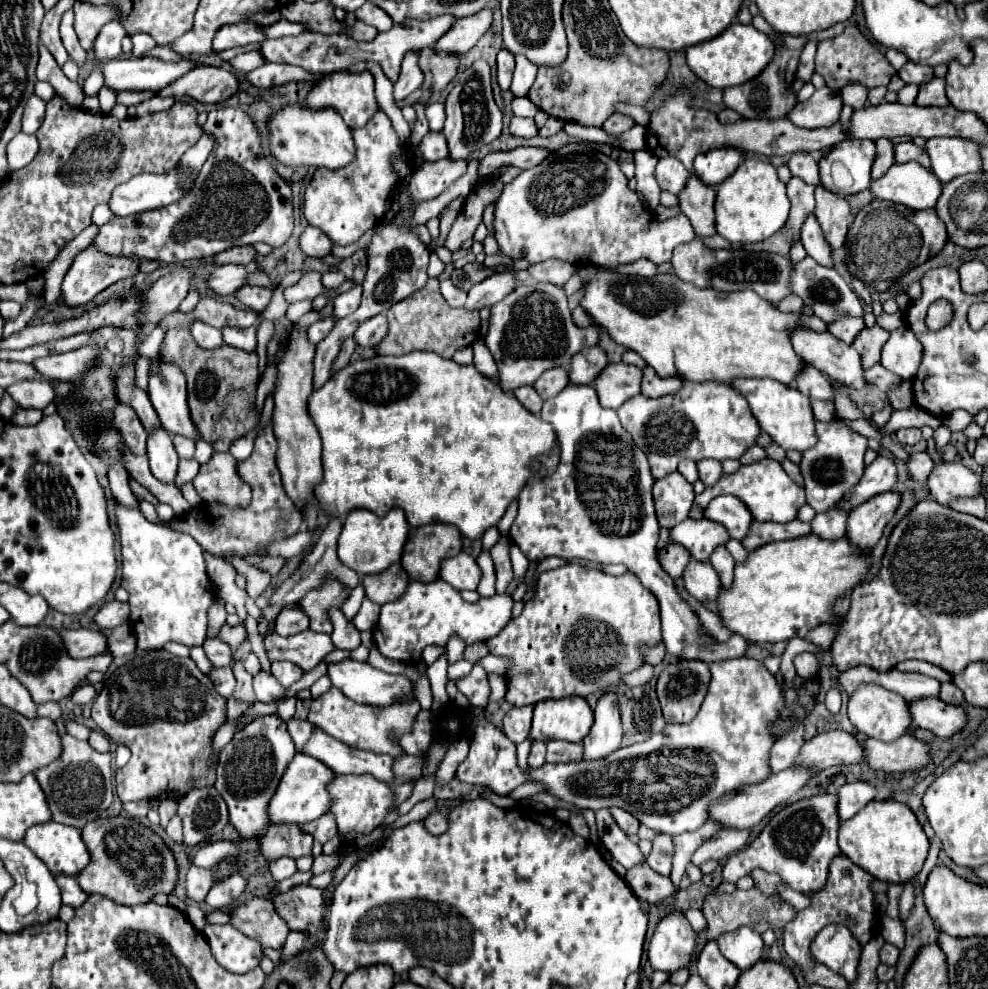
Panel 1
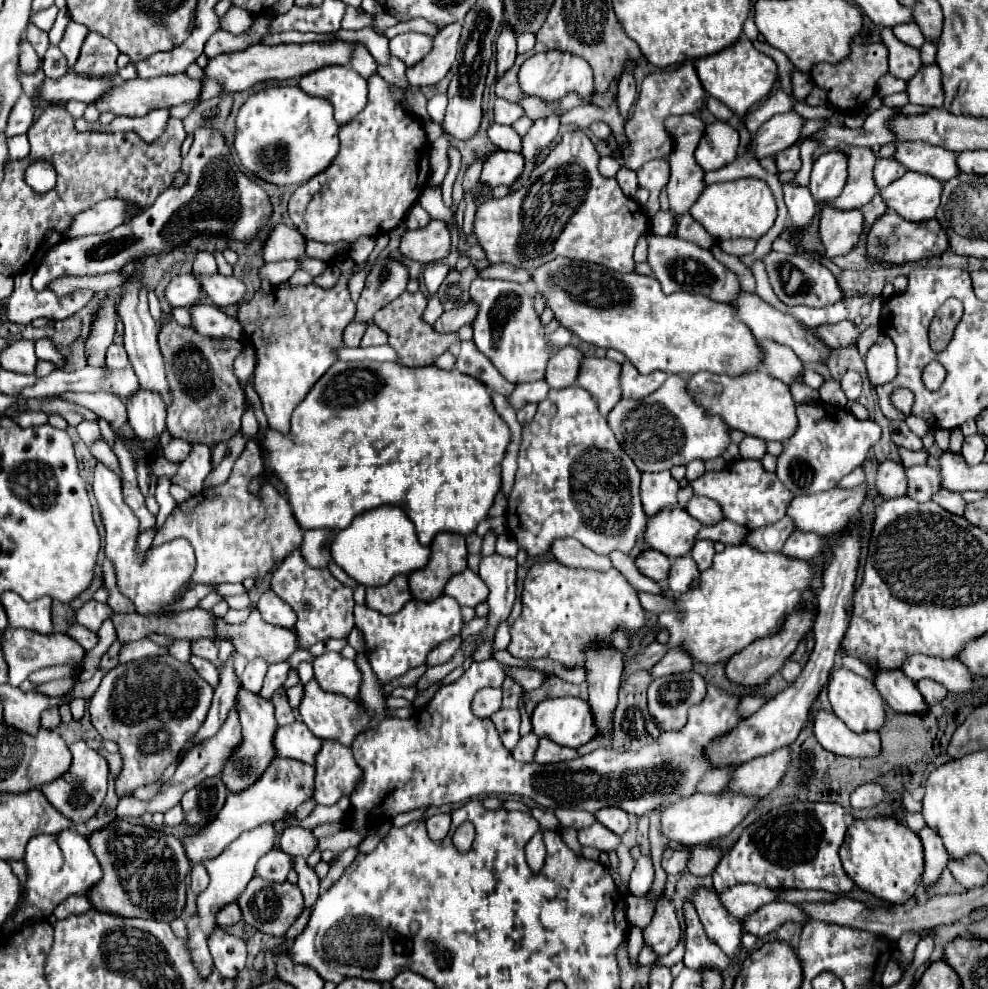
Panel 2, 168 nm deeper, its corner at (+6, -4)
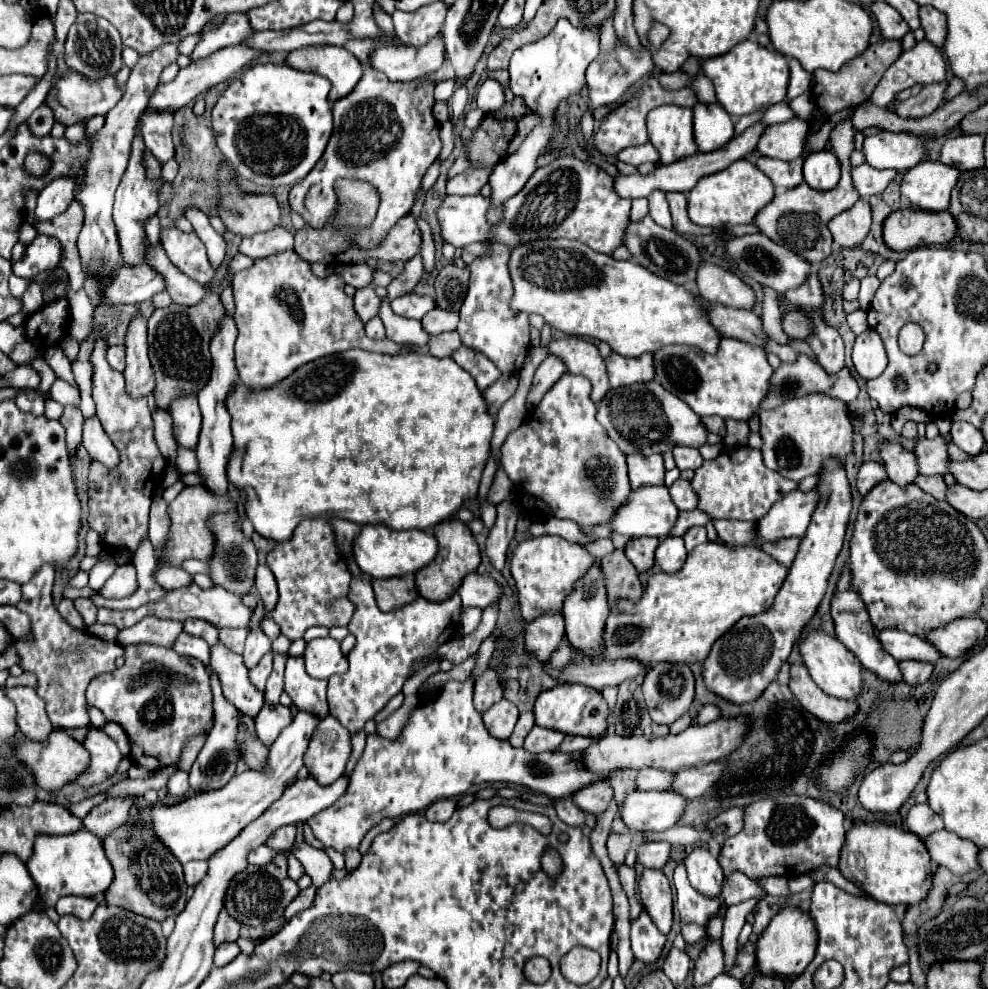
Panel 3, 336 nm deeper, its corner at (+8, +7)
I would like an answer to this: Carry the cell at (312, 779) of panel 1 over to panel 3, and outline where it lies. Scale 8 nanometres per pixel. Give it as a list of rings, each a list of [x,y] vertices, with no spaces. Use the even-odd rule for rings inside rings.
[[[298,711],[292,725],[288,725],[280,737],[272,743],[270,753],[266,757],[266,765],[260,771],[244,771],[236,773],[228,785],[216,791],[206,791],[200,795],[190,795],[188,799],[172,805],[162,807],[156,805],[154,809],[144,809],[138,813],[138,823],[154,825],[156,837],[170,847],[172,855],[178,857],[180,863],[192,859],[208,859],[226,843],[230,843],[250,821],[260,817],[290,785],[298,771],[304,767],[304,751],[308,747],[310,735],[316,729],[318,719],[304,711]]]

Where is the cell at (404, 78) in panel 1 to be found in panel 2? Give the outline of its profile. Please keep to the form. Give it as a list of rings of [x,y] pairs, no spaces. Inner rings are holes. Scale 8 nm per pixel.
[[[404,32],[390,40],[390,52],[406,62],[406,66],[414,66],[432,50],[432,36],[420,32]]]

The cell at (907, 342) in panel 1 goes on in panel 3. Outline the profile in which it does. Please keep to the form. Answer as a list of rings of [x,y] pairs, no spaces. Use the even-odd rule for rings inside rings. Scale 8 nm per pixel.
[[[868,329],[856,337],[852,361],[858,375],[864,379],[874,379],[884,371],[888,357],[886,357],[882,337],[874,329]]]

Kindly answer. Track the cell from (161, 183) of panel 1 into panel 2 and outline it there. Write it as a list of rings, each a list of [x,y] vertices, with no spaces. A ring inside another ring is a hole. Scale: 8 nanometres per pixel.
[[[120,198],[102,200],[102,202],[94,204],[90,210],[76,214],[74,222],[68,226],[64,236],[78,238],[78,236],[90,236],[90,234],[106,234],[126,222],[126,214],[130,214],[126,210],[128,204],[130,202],[120,200]]]

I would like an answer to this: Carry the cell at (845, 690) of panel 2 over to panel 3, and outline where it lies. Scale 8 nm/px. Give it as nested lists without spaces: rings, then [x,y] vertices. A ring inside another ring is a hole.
[[[820,631],[810,633],[810,637],[800,645],[800,653],[804,659],[804,665],[810,671],[810,677],[814,679],[814,683],[826,691],[826,695],[836,697],[836,699],[850,699],[856,701],[862,695],[862,667],[860,661],[854,659],[854,655],[836,639],[836,637],[828,637]]]

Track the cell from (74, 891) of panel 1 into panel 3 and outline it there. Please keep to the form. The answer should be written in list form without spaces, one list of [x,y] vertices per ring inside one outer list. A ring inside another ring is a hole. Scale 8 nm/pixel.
[[[64,897],[56,903],[56,911],[58,915],[66,915],[66,913],[74,913],[80,919],[88,919],[92,915],[92,911],[98,907],[98,899],[96,897]]]

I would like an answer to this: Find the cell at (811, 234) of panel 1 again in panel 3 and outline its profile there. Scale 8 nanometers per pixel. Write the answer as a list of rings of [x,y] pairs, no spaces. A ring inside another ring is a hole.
[[[760,157],[756,167],[766,173],[776,191],[786,191],[786,189],[794,189],[798,185],[804,183],[804,175],[802,175],[802,159],[794,159],[794,161],[780,161],[780,159],[770,159],[770,157]]]

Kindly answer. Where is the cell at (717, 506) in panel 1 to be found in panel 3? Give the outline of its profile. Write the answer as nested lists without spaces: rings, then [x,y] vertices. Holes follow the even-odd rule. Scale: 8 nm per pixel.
[[[678,479],[672,487],[670,487],[670,495],[672,495],[672,501],[674,505],[680,509],[680,511],[692,511],[696,509],[696,503],[698,503],[698,497],[692,489],[692,485],[684,479]]]

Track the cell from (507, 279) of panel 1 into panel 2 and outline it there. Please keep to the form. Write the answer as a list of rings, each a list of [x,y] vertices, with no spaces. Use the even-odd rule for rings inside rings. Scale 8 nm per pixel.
[[[468,302],[462,308],[454,308],[450,312],[444,312],[434,322],[434,328],[436,328],[436,332],[442,332],[442,334],[444,332],[458,332],[464,324],[470,324],[476,318],[476,312],[478,312],[478,306],[474,302]]]

